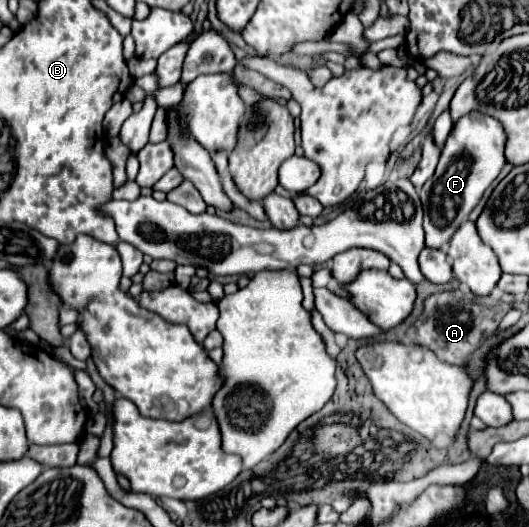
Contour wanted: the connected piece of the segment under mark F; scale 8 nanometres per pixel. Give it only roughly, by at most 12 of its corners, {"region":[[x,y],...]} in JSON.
{"region":[[454,123],[422,185],[428,247],[446,247],[506,165],[506,131]]}

